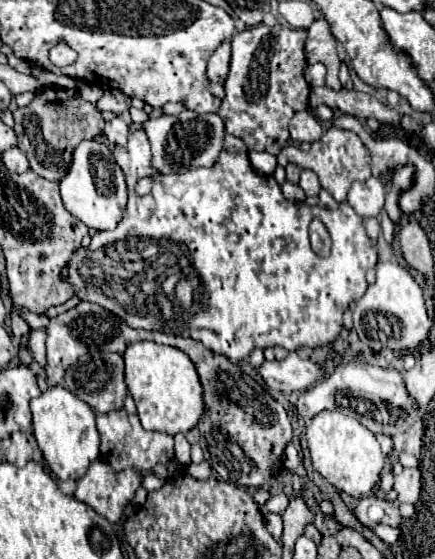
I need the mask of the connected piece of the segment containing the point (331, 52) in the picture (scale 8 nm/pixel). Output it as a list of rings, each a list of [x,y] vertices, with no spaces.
[[[324,17],[316,19],[308,29],[306,59],[308,59],[308,63],[324,63],[328,69],[326,85],[334,91],[342,89],[342,85],[338,81],[338,67],[342,61],[340,61],[338,51],[336,51],[336,39],[330,33],[330,27],[328,27]]]

